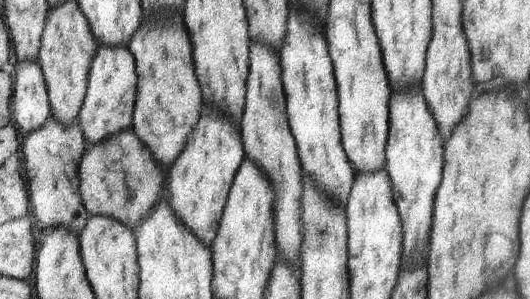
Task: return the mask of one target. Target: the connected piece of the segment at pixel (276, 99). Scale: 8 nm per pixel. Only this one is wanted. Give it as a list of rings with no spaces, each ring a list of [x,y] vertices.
[[[252,43],[250,47],[250,76],[247,82],[247,103],[240,122],[245,156],[252,159],[269,176],[276,191],[277,254],[294,269],[302,268],[302,245],[305,237],[303,225],[303,168],[297,139],[289,125],[287,98],[283,85],[283,68],[280,58],[264,43]]]

